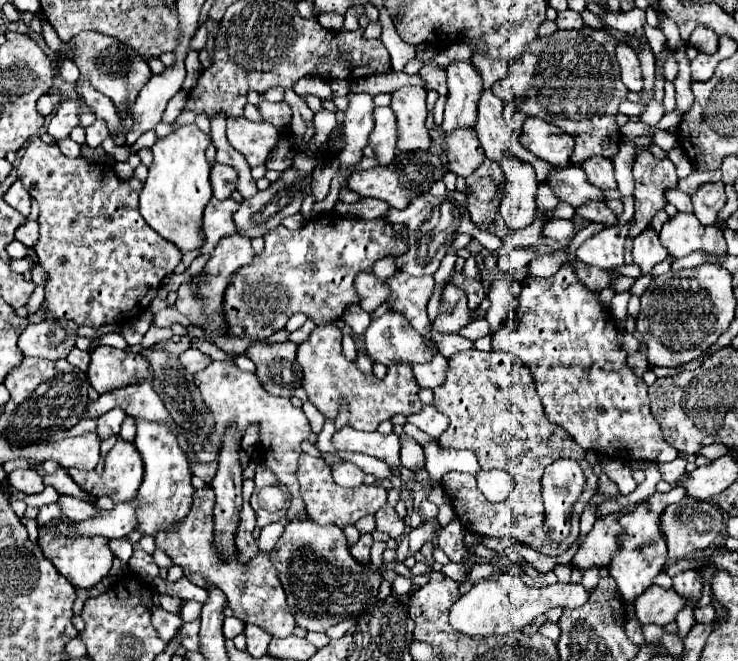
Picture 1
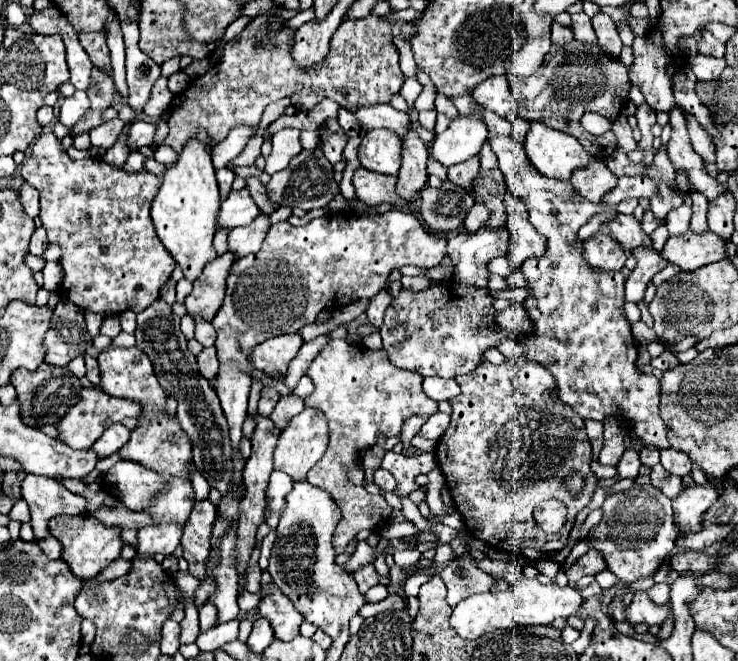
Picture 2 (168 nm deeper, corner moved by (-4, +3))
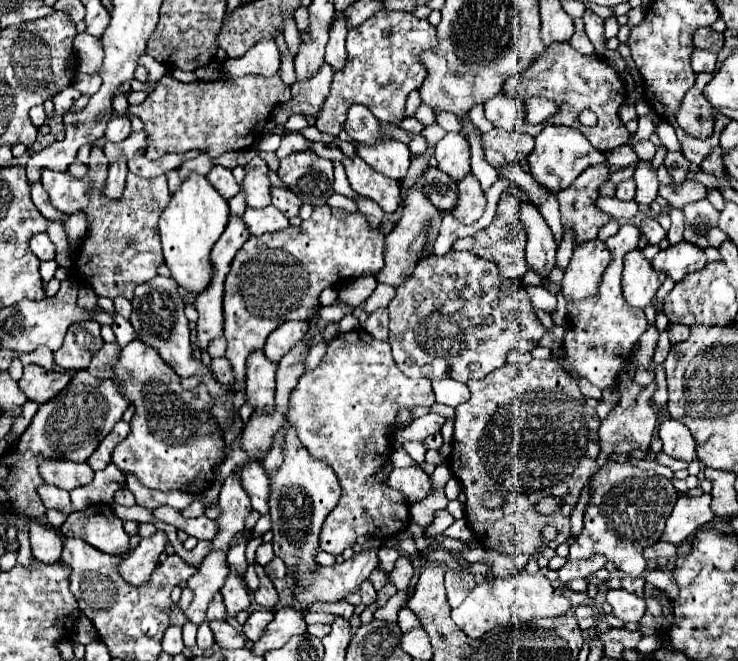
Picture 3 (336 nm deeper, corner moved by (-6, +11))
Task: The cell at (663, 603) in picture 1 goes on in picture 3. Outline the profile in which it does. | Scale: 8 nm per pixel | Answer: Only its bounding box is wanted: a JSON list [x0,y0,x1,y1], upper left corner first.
[607,590,647,622]

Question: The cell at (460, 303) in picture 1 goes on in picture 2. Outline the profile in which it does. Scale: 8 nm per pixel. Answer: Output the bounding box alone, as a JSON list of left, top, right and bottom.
[447,228,509,288]

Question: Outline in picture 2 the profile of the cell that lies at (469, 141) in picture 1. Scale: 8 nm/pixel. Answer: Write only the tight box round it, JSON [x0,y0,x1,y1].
[447,156,479,192]

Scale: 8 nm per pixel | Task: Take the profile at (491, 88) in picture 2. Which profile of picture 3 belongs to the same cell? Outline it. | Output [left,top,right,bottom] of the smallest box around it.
[485,92,519,130]

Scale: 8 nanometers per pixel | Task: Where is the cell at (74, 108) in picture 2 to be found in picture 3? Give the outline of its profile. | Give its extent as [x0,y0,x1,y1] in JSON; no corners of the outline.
[73,74,101,96]

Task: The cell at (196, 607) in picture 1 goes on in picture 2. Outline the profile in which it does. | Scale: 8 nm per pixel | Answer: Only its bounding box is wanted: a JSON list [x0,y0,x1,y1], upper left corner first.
[199,604,215,630]

